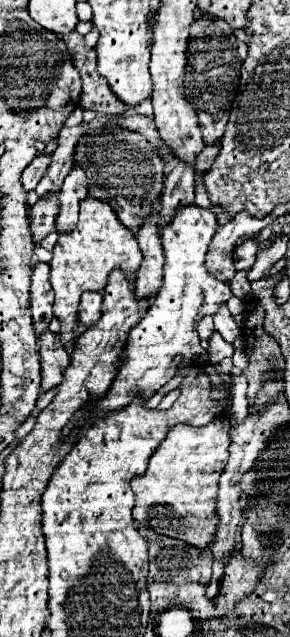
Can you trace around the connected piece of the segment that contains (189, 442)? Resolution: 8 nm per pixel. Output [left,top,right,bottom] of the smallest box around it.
[131,417,229,549]

